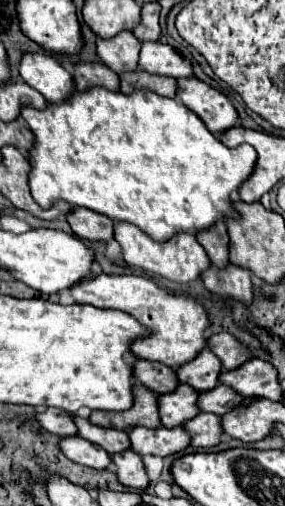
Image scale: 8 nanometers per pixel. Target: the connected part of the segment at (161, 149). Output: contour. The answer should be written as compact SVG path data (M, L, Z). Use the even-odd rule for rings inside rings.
M87 88L87 92L73 90L65 102L47 104L45 110L21 108L21 116L35 136L27 160L31 164L29 188L39 206L49 208L57 200L67 200L73 206L105 214L113 222L131 222L157 242L177 232L195 234L213 226L219 218L237 216L231 194L253 172L257 160L255 148L247 144L227 148L187 106L155 92L135 90L123 94L107 88Z

